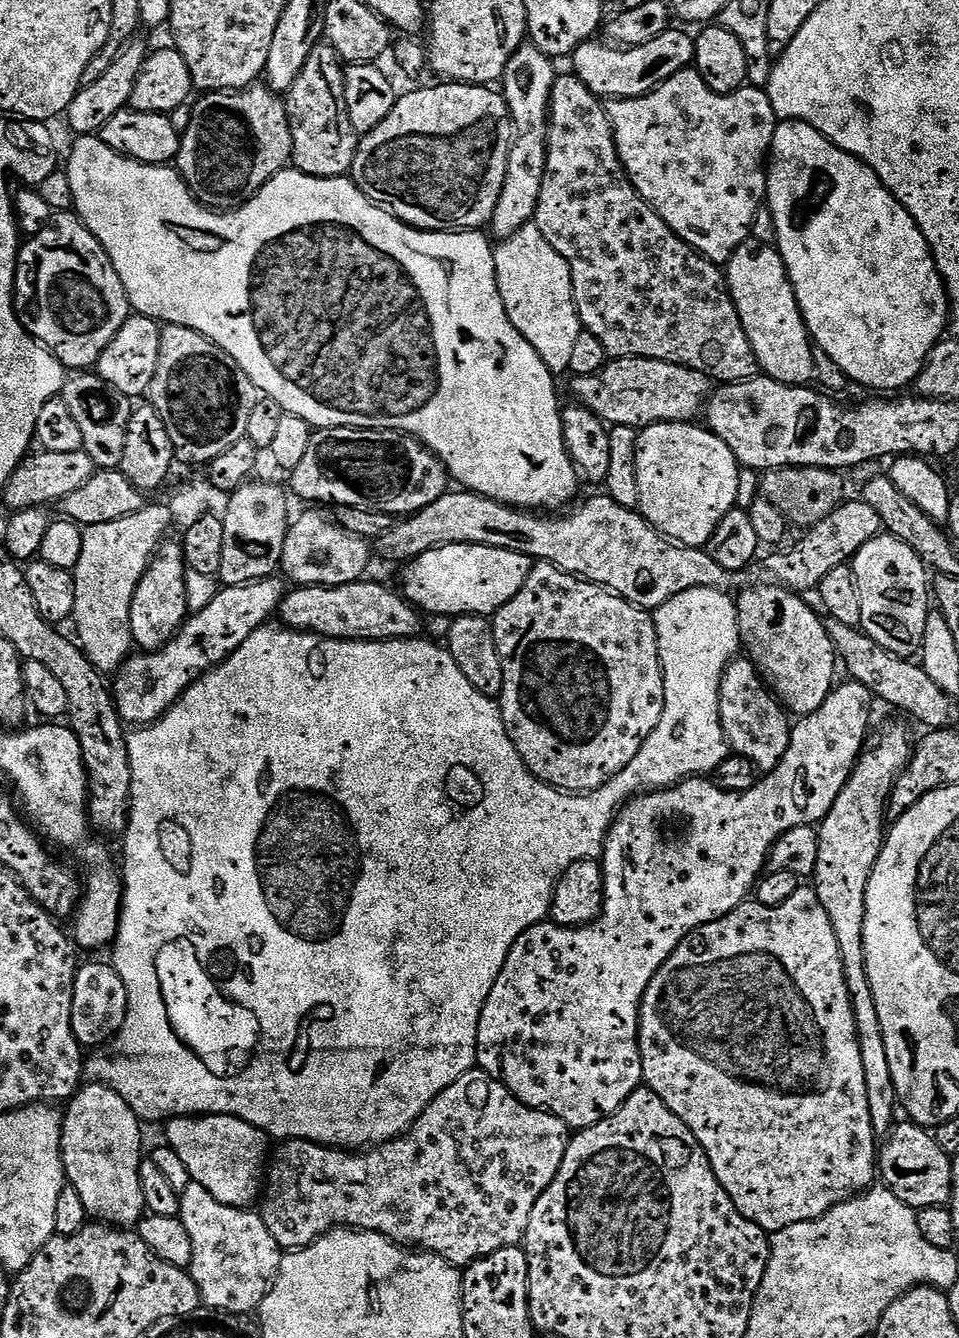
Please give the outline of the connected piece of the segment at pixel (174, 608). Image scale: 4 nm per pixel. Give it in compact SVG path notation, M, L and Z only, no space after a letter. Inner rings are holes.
M161 543L156 555L148 562L130 606L130 630L137 649L157 652L170 643L190 615L190 601L186 594L189 571L184 562L184 549L179 543Z

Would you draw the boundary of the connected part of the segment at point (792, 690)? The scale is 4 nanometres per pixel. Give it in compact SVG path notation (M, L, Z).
M763 583L749 586L735 597L740 643L747 659L756 665L785 709L796 718L809 716L826 702L837 683L836 648L827 623L820 621L821 613L816 613L801 593L791 592L781 584Z

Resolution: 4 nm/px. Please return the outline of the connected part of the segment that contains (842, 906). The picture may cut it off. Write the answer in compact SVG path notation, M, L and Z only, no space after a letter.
M892 724L880 737L876 740L876 745L869 747L860 753L860 759L856 761L856 769L850 774L850 778L846 782L846 786L842 790L842 794L838 794L838 798L834 802L834 806L824 815L823 820L818 825L820 833L820 841L818 842L818 866L816 867L816 875L814 877L814 887L818 898L822 902L822 906L826 910L826 914L830 914L830 922L834 925L834 932L838 934L838 948L842 950L842 970L846 974L846 986L850 990L850 1002L854 1006L854 1022L858 1030L858 1044L862 1050L862 1068L866 1070L866 1098L870 1098L870 1122L874 1126L874 1130L878 1134L887 1134L892 1131L897 1123L898 1117L898 1101L896 1099L896 1091L894 1090L894 1077L890 1074L890 1061L886 1055L886 1038L882 1038L882 1022L878 1019L878 1006L874 1002L874 994L870 990L870 978L866 974L866 942L864 941L864 927L866 926L866 886L870 886L870 874L874 870L874 866L878 862L880 852L884 848L884 838L886 835L886 813L888 810L888 802L892 799L892 790L896 787L896 780L902 774L902 770L908 764L908 759L912 757L914 740L908 737L908 732L900 724Z

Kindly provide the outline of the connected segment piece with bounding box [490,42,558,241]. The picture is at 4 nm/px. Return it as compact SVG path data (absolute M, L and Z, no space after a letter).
M531 42L520 45L520 49L506 62L506 70L502 81L502 95L510 110L512 119L512 149L506 166L506 182L502 186L502 194L498 198L498 206L494 206L494 214L490 221L491 235L497 241L510 238L522 230L522 226L533 223L536 218L536 208L540 205L542 194L542 178L546 174L546 158L548 157L548 121L552 107L552 91L558 75L553 57L547 56Z

